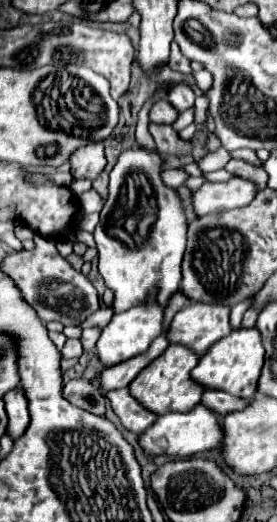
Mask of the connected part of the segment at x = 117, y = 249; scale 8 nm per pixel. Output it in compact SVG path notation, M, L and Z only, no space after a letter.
M134 146L132 150L126 150L116 166L110 172L110 194L106 198L106 204L100 212L100 222L94 230L94 240L98 248L98 270L104 278L106 288L114 292L112 312L124 312L132 306L146 304L150 290L158 290L156 304L166 306L168 298L180 288L180 262L186 248L186 218L182 212L182 204L178 194L168 188L160 178L160 156L156 152L142 150Z

